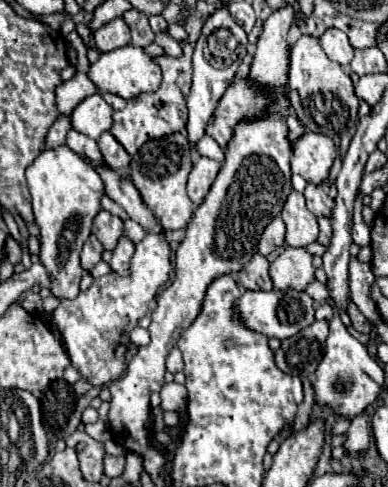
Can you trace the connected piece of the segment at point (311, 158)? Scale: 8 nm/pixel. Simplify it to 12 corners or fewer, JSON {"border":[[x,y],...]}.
{"border":[[306,132],[292,150],[292,172],[324,184],[338,156],[334,140]]}

